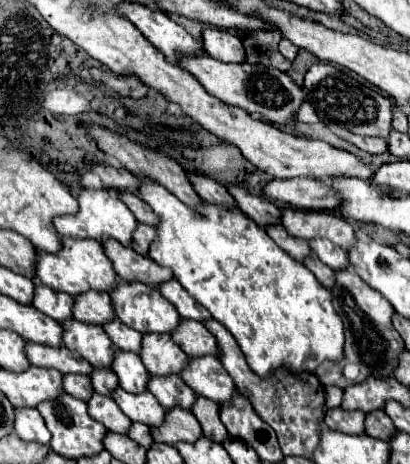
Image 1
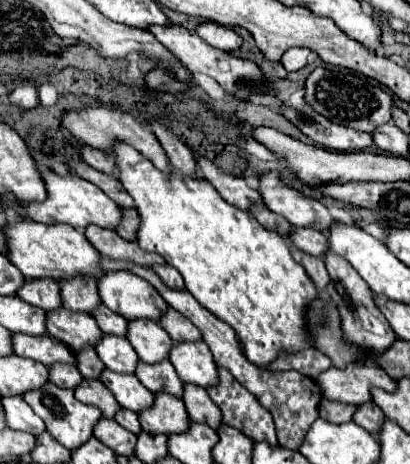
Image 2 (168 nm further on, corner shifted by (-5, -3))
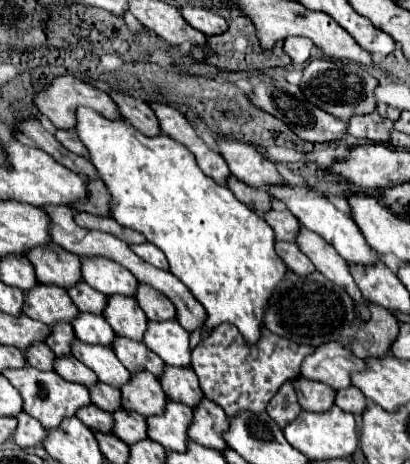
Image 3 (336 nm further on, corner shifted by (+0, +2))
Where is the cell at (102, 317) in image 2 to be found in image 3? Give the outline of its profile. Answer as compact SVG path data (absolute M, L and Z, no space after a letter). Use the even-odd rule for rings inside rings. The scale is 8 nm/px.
M80 282L78 286L68 290L68 296L72 298L72 302L78 306L80 312L90 312L90 314L102 314L106 308L106 296L102 296L100 292L96 292L94 288L90 288L88 284Z

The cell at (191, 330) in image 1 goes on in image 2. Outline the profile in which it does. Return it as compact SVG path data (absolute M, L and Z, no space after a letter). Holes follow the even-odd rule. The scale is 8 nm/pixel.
M167 307L167 311L159 317L159 325L175 341L199 341L201 339L199 329L195 329L195 325L191 325L191 321L183 317L179 311L175 311L173 307Z

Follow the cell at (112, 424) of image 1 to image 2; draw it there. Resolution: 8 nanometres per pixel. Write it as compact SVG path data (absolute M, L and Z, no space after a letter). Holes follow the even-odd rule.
M81 379L81 383L75 387L75 397L87 405L99 407L109 419L113 419L115 409L119 409L113 393L107 391L99 379Z

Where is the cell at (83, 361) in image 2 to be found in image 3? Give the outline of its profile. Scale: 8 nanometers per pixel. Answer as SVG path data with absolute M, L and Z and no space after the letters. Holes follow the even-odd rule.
M62 322L62 324L56 324L50 328L50 336L48 336L46 344L52 348L52 352L58 358L64 358L64 356L72 354L74 340L76 340L76 336L74 336L72 326L68 322Z

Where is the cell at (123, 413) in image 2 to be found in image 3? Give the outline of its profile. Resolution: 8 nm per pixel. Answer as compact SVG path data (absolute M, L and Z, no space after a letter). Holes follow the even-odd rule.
M98 382L96 386L90 388L90 398L92 398L92 404L96 404L98 408L102 408L110 414L114 414L114 412L118 412L118 408L122 408L120 390L106 386L102 382Z

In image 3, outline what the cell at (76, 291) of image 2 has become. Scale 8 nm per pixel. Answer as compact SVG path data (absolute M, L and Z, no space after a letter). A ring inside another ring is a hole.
M58 244L34 248L34 252L28 252L26 256L36 270L38 282L42 282L42 284L68 290L82 280L80 258L66 252Z

